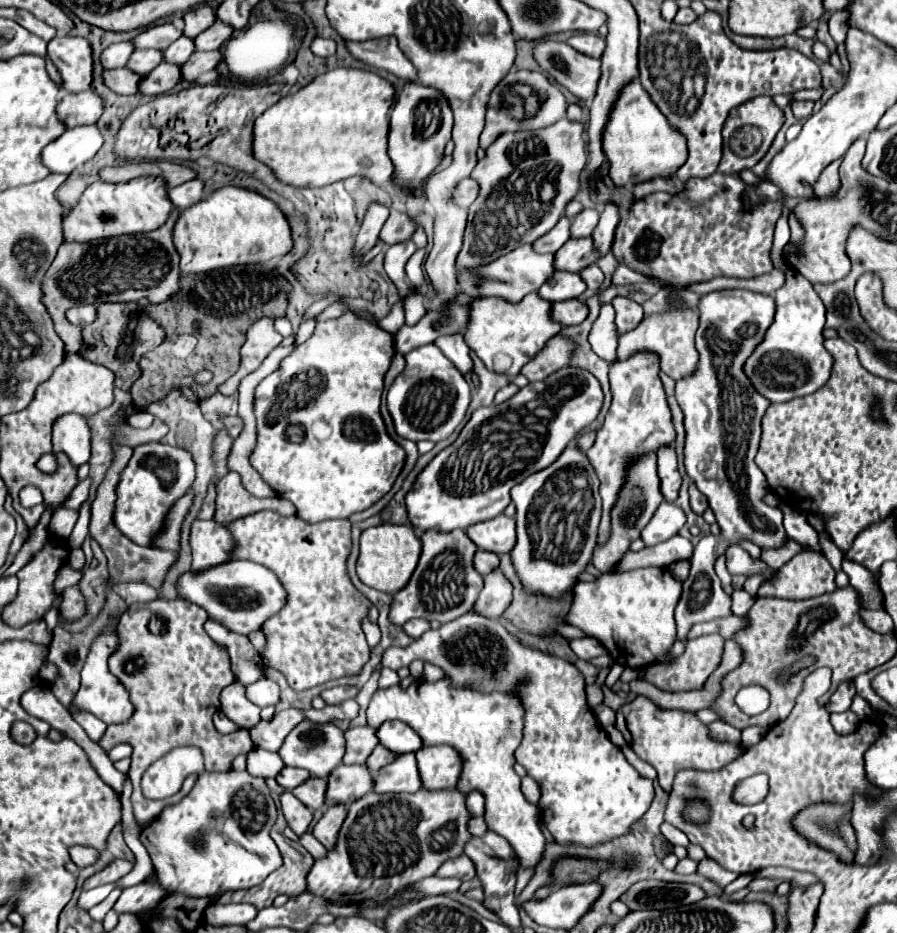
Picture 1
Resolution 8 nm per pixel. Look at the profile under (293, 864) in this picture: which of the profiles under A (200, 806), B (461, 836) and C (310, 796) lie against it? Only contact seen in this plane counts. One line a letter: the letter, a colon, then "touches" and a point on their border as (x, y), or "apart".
A: touches (264, 878)
B: touches (307, 876)
C: apart

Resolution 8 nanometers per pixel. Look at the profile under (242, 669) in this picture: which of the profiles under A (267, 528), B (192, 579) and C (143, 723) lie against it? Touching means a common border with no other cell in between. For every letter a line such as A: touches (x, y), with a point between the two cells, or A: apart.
A: touches (261, 661)
B: touches (227, 627)
C: touches (220, 645)

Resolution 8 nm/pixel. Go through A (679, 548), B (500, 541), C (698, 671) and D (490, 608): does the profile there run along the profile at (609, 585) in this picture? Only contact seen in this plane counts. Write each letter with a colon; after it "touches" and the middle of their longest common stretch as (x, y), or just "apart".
A: touches (639, 567)
B: apart
C: touches (657, 663)
D: apart

